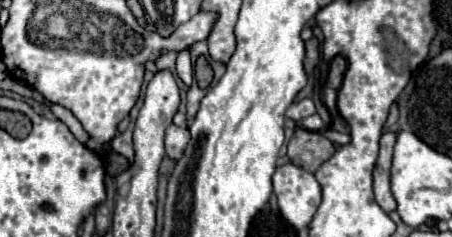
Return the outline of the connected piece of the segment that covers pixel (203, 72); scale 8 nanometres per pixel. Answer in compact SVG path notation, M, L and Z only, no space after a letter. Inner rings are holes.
M200 56L200 58L196 60L194 72L196 72L198 86L200 86L200 88L208 88L210 82L212 82L212 78L214 78L214 70L212 70L212 66L208 64L208 60L206 60L204 56Z

